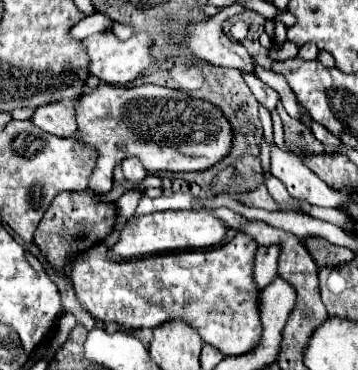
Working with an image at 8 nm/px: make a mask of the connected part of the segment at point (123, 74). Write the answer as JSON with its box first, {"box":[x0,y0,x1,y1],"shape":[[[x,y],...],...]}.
{"box":[86,31,150,85],"shape":[[[102,31],[88,37],[86,47],[90,53],[90,73],[110,85],[128,85],[150,65],[150,47],[146,35],[134,35],[128,41],[120,41],[112,31]]]}

